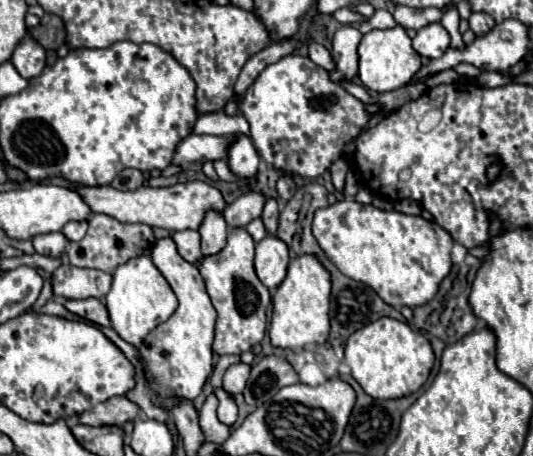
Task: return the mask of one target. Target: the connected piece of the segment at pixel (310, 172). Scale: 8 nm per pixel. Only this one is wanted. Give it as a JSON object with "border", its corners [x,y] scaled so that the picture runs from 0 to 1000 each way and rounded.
{"border":[[[538,121],[520,138],[497,147],[475,178],[475,186],[456,204],[456,217],[448,213],[445,230],[448,248],[456,248],[456,257],[467,265],[471,305],[490,349],[505,357],[512,371],[527,371],[538,384],[561,384],[580,393],[598,388],[621,366],[625,353],[644,344],[647,318],[666,309],[700,257],[685,239],[685,226],[666,217],[659,204],[644,195],[640,182],[617,169],[617,156],[595,147],[580,125],[565,121]]]}

